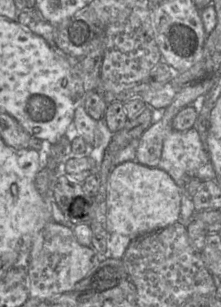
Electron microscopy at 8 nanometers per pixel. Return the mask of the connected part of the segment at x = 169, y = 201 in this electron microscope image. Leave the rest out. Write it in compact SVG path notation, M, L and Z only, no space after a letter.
M136 160L112 168L107 200L108 257L123 259L132 241L173 225L180 220L181 190L159 167L150 168Z

